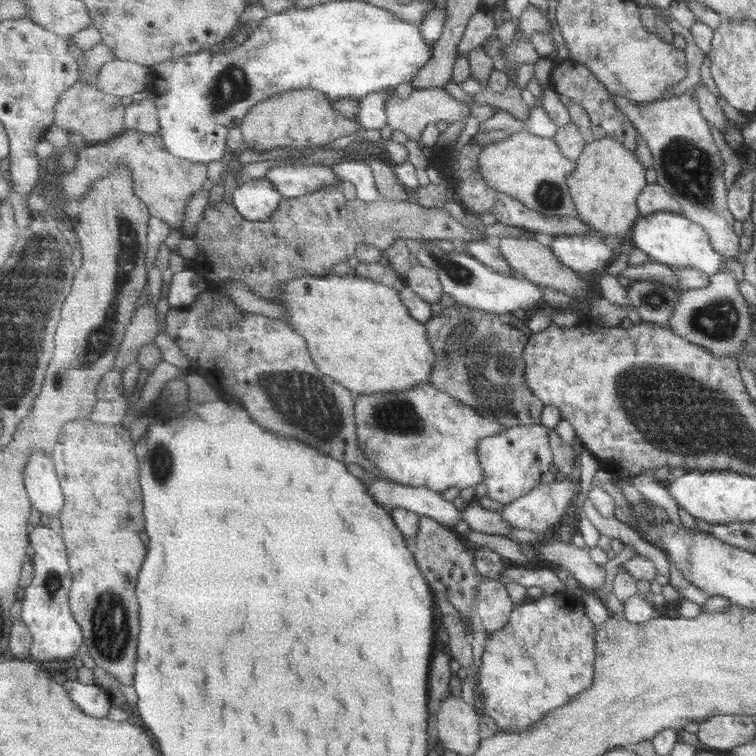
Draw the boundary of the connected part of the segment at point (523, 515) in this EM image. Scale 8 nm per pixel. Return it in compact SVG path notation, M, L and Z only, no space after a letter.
M565 479L552 484L538 484L527 496L504 506L501 515L517 529L543 532L557 529L566 509L579 492L578 481Z

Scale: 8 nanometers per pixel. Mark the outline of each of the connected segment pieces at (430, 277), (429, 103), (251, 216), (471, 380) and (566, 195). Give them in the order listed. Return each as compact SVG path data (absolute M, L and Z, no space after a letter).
M418 262L408 270L405 283L431 304L439 303L443 296L443 285L438 271L423 263Z
M429 87L428 89L414 89L407 99L399 98L393 90L393 93L389 93L389 97L387 97L385 112L387 112L387 124L391 129L401 131L419 143L421 132L427 126L435 125L436 122L441 122L441 120L448 123L455 122L456 120L466 122L470 108L467 101L455 100L443 87Z
M265 176L241 184L233 193L232 203L247 220L268 221L284 197L273 181Z
M456 303L447 307L426 322L431 345L437 353L437 362L431 372L430 382L435 388L447 391L465 404L477 409L477 413L489 419L501 421L506 427L539 425L546 404L533 393L525 376L523 352L533 332L527 326L526 318L519 319L515 314L485 312L479 308L467 307Z
M524 131L513 132L508 139L484 146L479 154L479 165L483 177L493 189L515 197L527 207L545 216L578 217L568 185L568 176L576 171L578 164L563 154L554 139Z

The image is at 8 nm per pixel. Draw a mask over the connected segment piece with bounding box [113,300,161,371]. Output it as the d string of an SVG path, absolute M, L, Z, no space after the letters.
M150 300L135 312L125 339L123 339L119 355L117 355L114 370L124 371L130 364L138 361L141 346L156 342L155 337L161 333L157 319L156 306Z

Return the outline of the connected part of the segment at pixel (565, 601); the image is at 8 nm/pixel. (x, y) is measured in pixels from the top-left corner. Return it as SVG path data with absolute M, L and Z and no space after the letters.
M544 593L538 599L529 598L517 606L509 622L501 630L488 634L482 664L479 668L479 688L486 712L503 731L518 733L529 729L547 712L567 704L593 682L597 628L585 611L585 605L575 594Z

